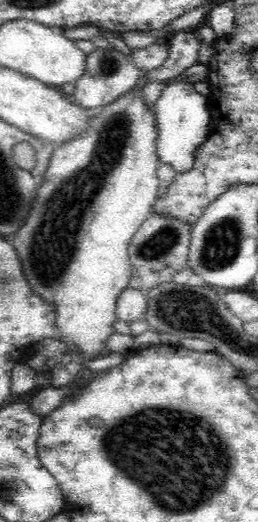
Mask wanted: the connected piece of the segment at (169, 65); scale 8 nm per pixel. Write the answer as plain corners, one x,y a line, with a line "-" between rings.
195,27
189,30
182,30
175,33
174,38
168,42
169,53
165,63
160,68
151,70
144,74
147,82
163,82
174,78
188,66
199,64
199,52
201,42
196,33

